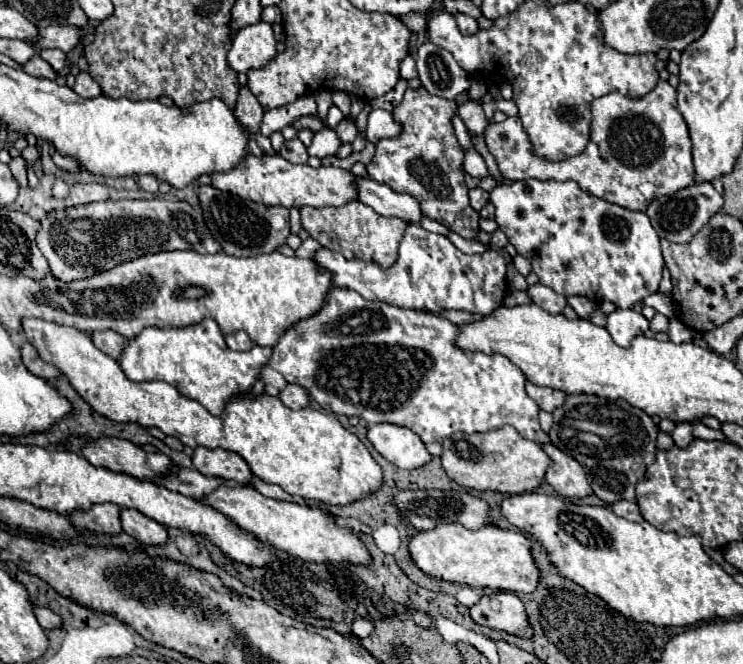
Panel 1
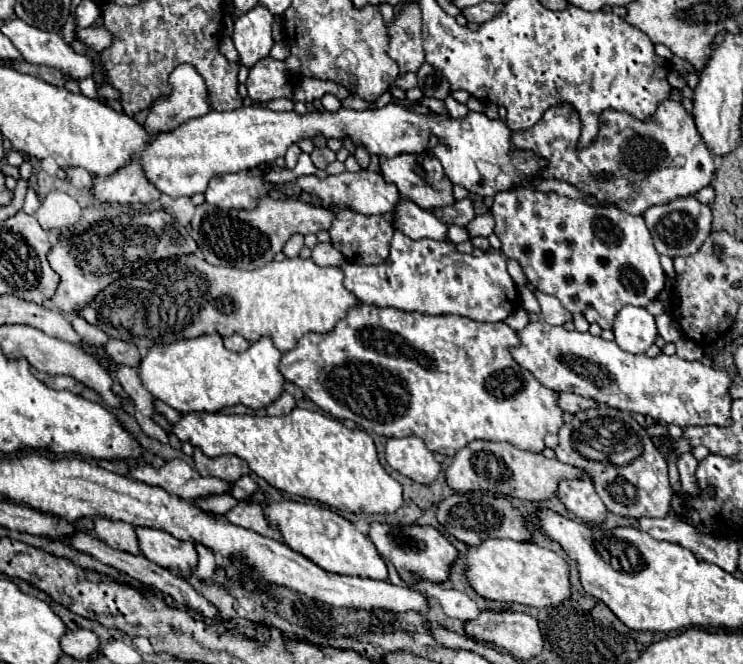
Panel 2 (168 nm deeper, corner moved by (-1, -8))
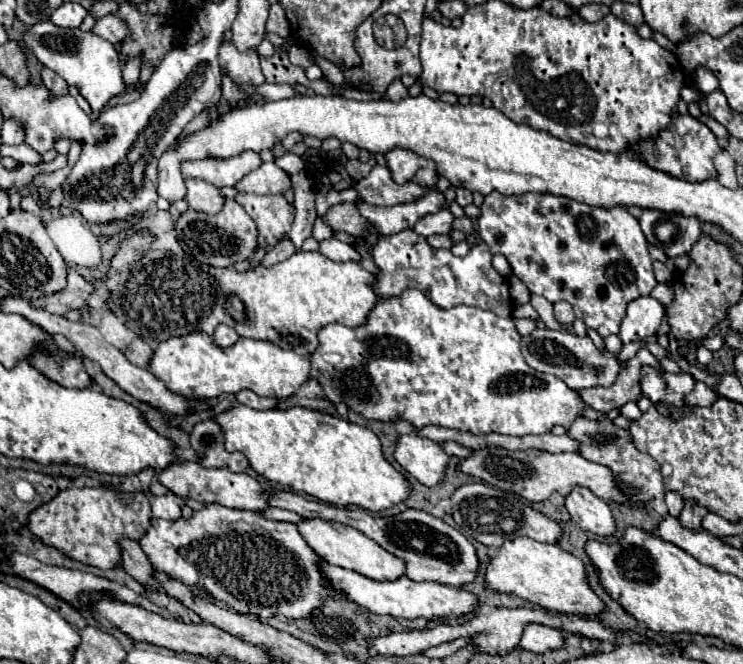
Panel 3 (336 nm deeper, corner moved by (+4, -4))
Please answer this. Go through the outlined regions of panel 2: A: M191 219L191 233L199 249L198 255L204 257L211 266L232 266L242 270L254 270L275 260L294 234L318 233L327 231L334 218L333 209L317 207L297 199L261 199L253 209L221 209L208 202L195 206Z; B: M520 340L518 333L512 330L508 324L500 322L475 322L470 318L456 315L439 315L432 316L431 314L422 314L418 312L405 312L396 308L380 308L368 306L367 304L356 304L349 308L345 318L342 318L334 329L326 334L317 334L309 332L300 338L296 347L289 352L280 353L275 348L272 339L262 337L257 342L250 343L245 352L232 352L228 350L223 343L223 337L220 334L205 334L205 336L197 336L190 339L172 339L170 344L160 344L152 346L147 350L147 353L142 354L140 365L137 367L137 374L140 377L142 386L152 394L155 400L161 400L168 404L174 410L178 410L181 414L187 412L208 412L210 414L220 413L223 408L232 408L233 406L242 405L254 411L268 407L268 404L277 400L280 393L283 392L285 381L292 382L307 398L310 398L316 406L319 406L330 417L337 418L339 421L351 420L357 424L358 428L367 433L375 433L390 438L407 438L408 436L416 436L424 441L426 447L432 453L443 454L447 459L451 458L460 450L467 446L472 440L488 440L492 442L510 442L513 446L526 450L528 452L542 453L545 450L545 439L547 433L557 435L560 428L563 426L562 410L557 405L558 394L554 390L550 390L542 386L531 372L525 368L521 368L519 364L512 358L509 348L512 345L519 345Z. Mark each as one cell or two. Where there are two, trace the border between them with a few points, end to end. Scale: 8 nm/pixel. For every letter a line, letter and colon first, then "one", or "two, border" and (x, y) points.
A: one
B: two, border (282, 353), (277, 367), (285, 380)

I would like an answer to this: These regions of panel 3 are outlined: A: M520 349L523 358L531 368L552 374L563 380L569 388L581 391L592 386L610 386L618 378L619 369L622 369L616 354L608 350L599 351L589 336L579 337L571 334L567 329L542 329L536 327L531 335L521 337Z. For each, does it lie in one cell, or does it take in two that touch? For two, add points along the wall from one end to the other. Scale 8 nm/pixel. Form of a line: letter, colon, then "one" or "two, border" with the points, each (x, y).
A: one

